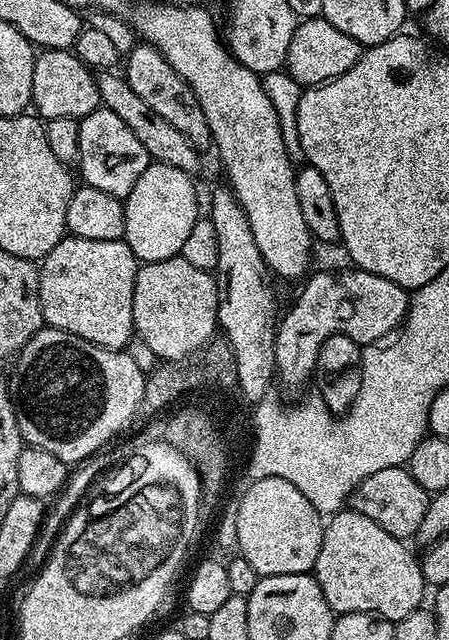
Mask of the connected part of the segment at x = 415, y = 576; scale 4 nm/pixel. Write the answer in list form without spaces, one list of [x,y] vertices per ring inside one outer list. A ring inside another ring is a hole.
[[[343,508],[337,514],[329,515],[322,531],[320,556],[316,556],[312,573],[324,592],[324,600],[328,600],[330,609],[335,615],[364,612],[376,614],[397,624],[400,620],[404,620],[404,616],[419,609],[423,605],[422,597],[428,593],[428,587],[422,575],[421,561],[416,554],[414,558],[413,552],[406,546],[409,545],[403,539],[384,532],[384,528],[376,524],[376,520],[368,520],[368,516],[352,508]]]

